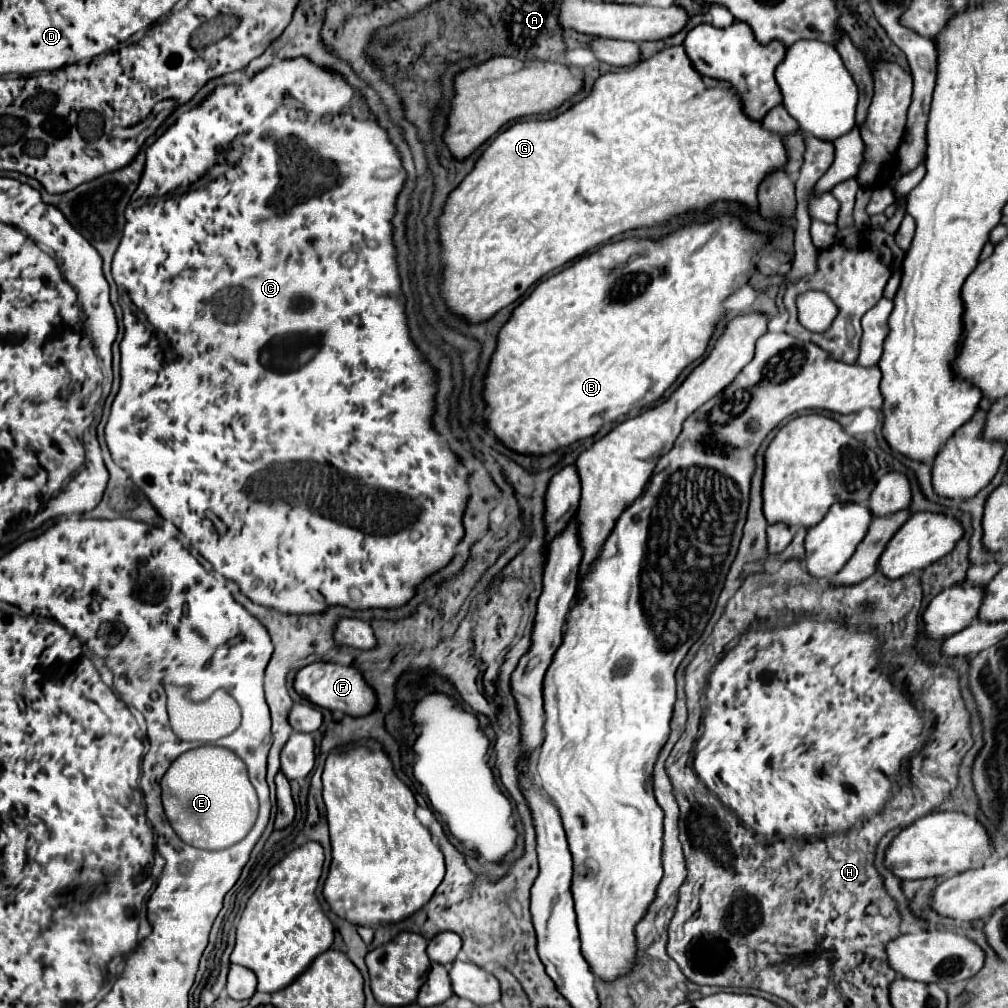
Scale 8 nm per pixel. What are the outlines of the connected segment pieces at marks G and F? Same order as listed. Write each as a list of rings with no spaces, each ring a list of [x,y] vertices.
[[[669,46],[651,56],[645,62],[635,64],[629,70],[609,72],[603,74],[595,86],[593,92],[571,106],[567,112],[559,114],[557,118],[547,120],[531,120],[531,122],[515,122],[509,130],[501,132],[487,150],[479,156],[475,162],[475,168],[465,176],[465,180],[447,196],[447,202],[443,206],[441,216],[437,218],[437,232],[439,232],[439,244],[441,244],[441,284],[439,292],[445,300],[445,306],[451,314],[463,318],[467,324],[479,324],[489,320],[493,314],[497,314],[501,308],[509,306],[511,302],[519,300],[529,286],[533,286],[537,280],[541,280],[547,272],[565,266],[567,262],[583,256],[585,252],[593,250],[599,244],[605,244],[617,234],[623,234],[627,230],[637,228],[653,228],[667,222],[673,217],[686,215],[696,217],[705,215],[707,209],[717,201],[739,202],[753,212],[757,212],[757,190],[759,184],[773,172],[783,170],[787,164],[787,150],[783,144],[783,138],[777,132],[769,132],[763,128],[761,122],[751,120],[745,110],[741,96],[733,90],[731,84],[725,80],[715,78],[703,78],[691,64],[687,52],[683,46]]]
[[[313,662],[297,672],[293,686],[299,696],[307,696],[309,702],[313,702],[315,706],[323,706],[327,710],[341,710],[349,716],[367,716],[371,710],[375,710],[375,702],[377,702],[373,690],[365,684],[361,672],[353,666]]]

